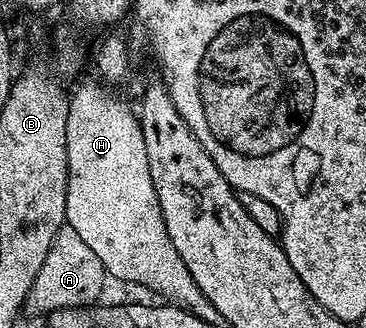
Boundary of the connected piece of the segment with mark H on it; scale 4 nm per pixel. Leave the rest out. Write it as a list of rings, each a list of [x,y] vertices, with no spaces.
[[[101,81],[98,82],[86,82],[78,91],[70,94],[66,129],[66,226],[94,251],[107,277],[140,284],[160,294],[162,300],[175,309],[209,307],[210,301],[201,292],[168,237],[168,228],[160,212],[160,200],[156,196],[156,188],[152,188],[152,172],[148,172],[148,148],[144,148],[144,132],[139,115],[135,111],[133,114],[124,103],[118,102],[117,96],[109,94],[105,90],[107,87]]]

